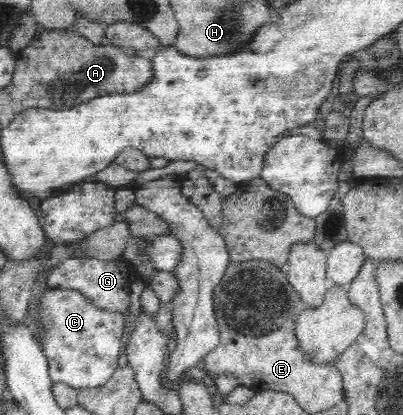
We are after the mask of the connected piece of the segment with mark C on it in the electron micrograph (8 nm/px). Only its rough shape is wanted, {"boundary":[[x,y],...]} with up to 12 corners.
{"boundary":[[47,288],[38,311],[53,383],[104,386],[125,316]]}

